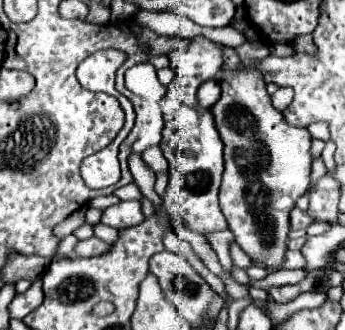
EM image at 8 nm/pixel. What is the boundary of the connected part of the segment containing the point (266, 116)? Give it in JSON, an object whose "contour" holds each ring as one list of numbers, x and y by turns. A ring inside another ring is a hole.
{"contour":[[246,41,236,47,242,67,238,71,224,71,222,75,222,95,212,105,216,127,224,141,224,177,220,185,220,207,228,221,228,229,234,233,236,243,254,259,270,267,278,267,286,253,286,241,290,231,290,211,294,209,298,197,302,197,310,187,310,133,302,127,292,127,284,115,272,107,262,73,258,73,256,63,270,55,268,45,260,41]]}

